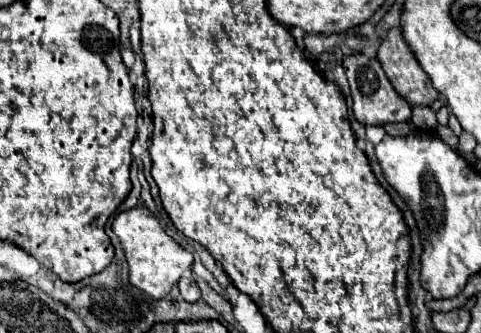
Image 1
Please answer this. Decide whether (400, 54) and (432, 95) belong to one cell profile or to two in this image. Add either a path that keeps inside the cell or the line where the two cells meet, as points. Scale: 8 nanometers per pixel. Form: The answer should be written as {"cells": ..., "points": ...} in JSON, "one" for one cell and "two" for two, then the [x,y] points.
{"cells":"one","points":[[413,84]]}

